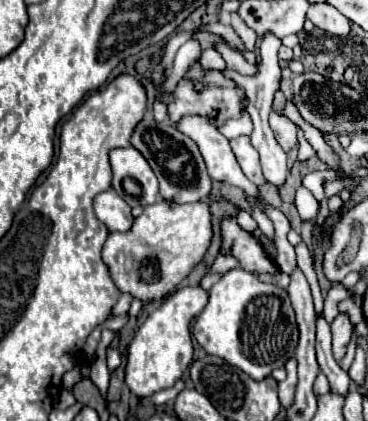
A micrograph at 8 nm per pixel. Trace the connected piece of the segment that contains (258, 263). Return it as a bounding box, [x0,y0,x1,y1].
[221,217,279,273]

